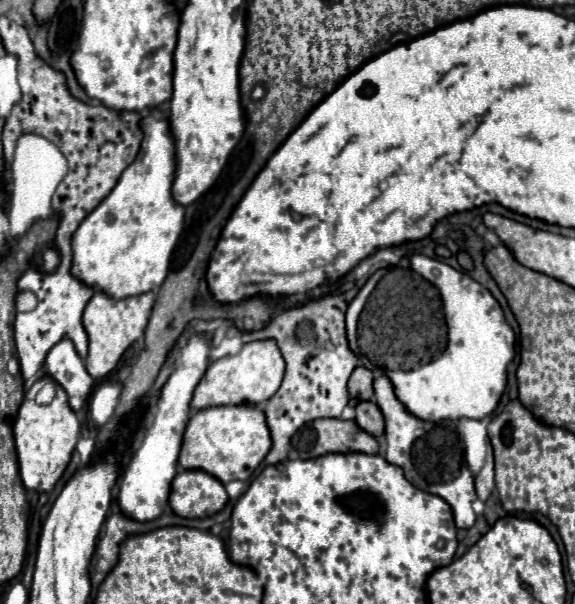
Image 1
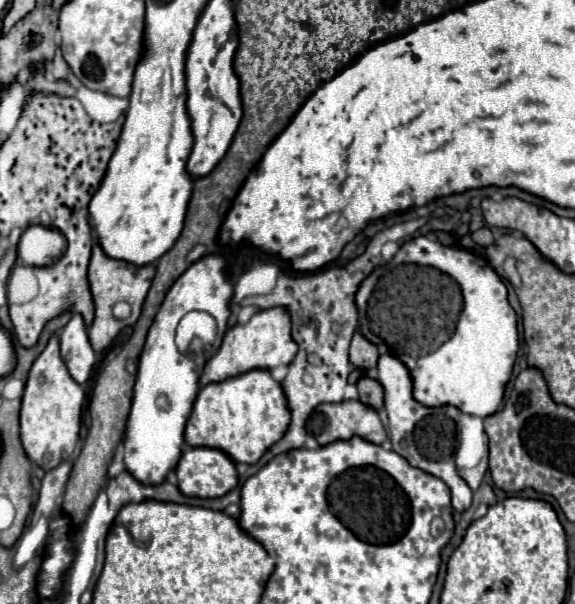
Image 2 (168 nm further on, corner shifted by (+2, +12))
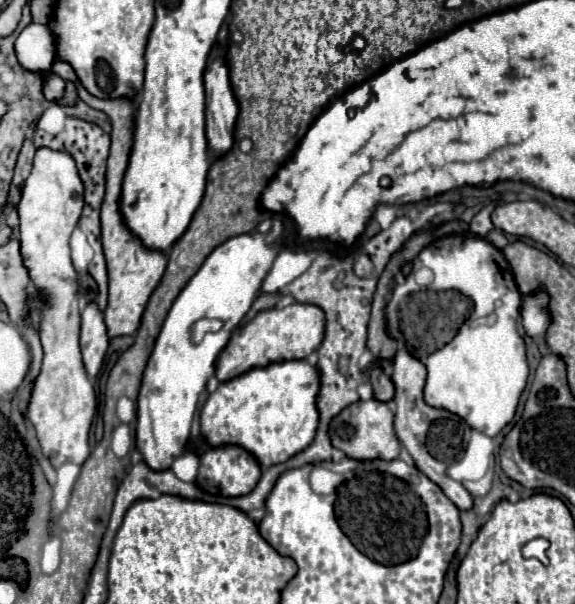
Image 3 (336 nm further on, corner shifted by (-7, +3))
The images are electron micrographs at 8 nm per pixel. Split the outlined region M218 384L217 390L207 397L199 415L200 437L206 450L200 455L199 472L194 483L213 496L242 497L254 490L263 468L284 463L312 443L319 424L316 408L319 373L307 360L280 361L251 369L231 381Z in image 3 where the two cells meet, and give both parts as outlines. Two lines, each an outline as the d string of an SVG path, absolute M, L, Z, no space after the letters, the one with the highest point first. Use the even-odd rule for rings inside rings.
M307 360L271 363L267 367L251 369L231 381L218 384L217 390L207 397L199 415L200 437L205 447L214 448L226 445L242 447L251 453L262 469L265 469L293 458L299 451L308 447L315 438L319 424L319 414L316 408L320 385L319 373L316 366L312 367Z
M235 445L214 448L205 447L205 449L200 455L199 472L194 481L199 489L207 494L226 498L242 497L242 495L248 495L251 490L254 490L260 480L262 467L251 456L251 453Z

